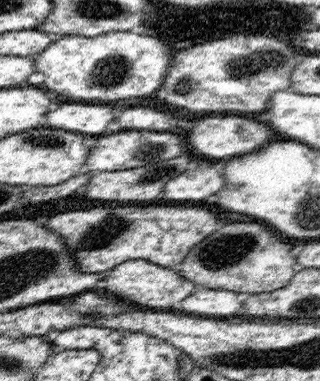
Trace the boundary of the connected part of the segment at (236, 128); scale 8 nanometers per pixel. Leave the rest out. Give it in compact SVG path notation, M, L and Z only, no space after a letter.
M217 116L217 118L203 118L189 132L189 144L199 152L209 158L223 158L229 160L240 157L267 146L273 142L273 130L265 126L257 118L247 118L243 116Z

